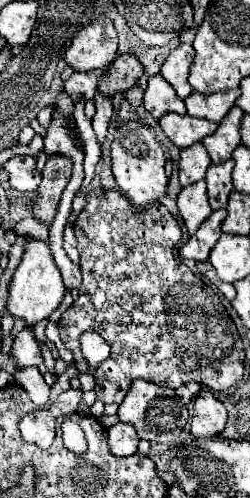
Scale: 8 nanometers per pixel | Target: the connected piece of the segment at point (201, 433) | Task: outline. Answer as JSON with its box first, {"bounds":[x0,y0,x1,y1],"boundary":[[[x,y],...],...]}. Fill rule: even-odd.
{"bounds":[190,389,226,437],"boundary":[[[200,389],[194,401],[194,417],[190,433],[194,437],[214,437],[220,435],[226,425],[226,407],[214,397],[210,389]]]}

